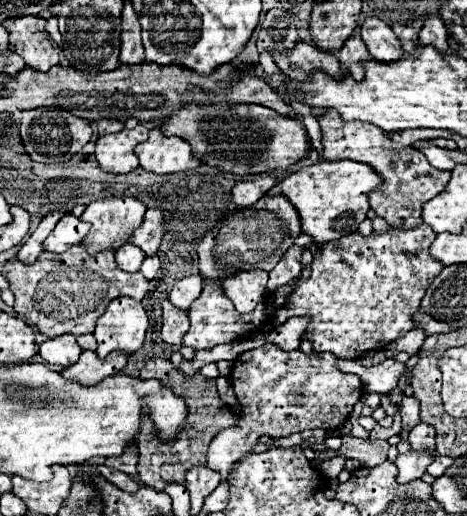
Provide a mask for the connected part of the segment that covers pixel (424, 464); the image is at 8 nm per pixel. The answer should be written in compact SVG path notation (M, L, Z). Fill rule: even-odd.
M411 449L403 455L399 455L395 461L397 469L399 469L399 475L397 475L399 483L409 483L413 479L419 479L425 473L425 469L431 465L431 459L433 459L433 455L429 449L425 449L425 451Z

